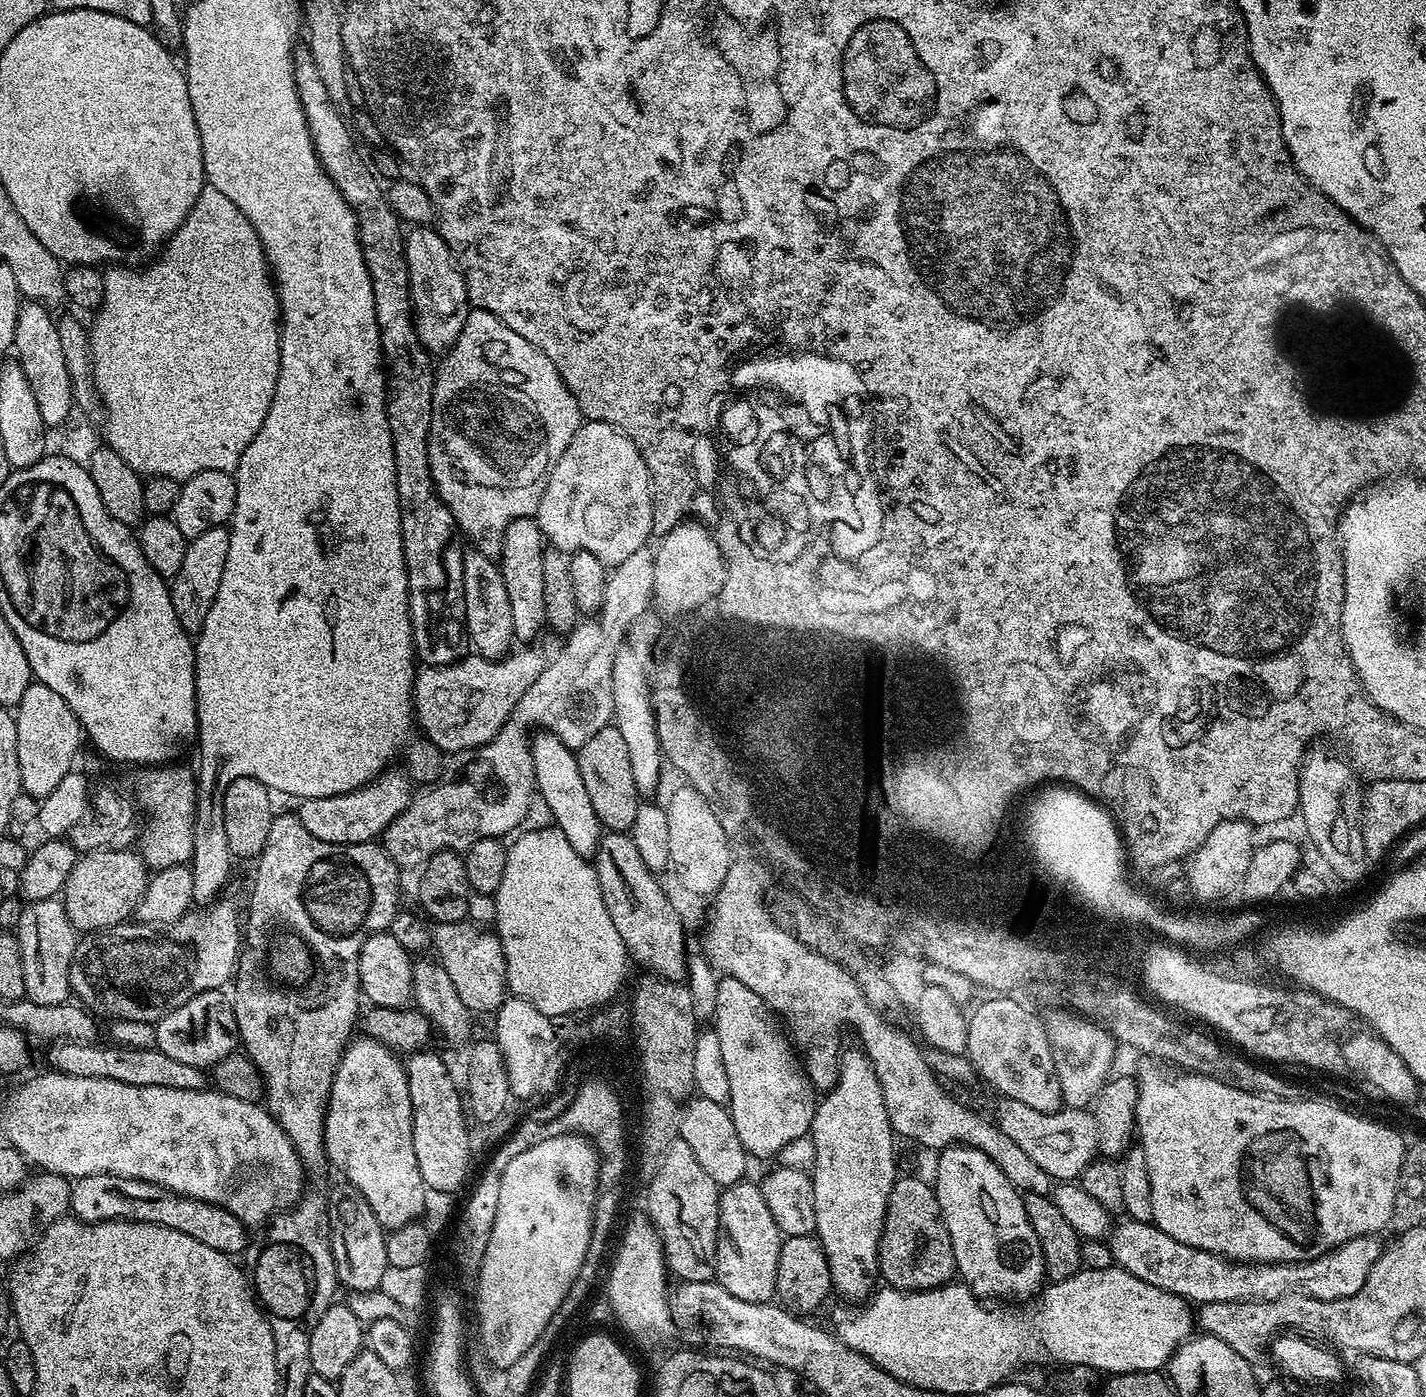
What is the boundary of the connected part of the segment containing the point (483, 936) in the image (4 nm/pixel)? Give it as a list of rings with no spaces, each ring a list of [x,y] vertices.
[[[464,920],[433,923],[432,945],[438,962],[450,974],[450,982],[454,982],[454,990],[458,990],[458,998],[466,1002],[473,1014],[480,1012],[495,1013],[509,995],[508,971],[504,946],[495,931],[487,932],[476,924],[468,924]]]

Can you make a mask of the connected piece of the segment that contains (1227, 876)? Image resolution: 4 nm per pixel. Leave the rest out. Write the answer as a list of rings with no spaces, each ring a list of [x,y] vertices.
[[[1223,820],[1211,831],[1210,837],[1202,846],[1196,848],[1188,862],[1186,870],[1186,881],[1190,884],[1190,892],[1196,896],[1202,903],[1214,902],[1230,895],[1235,889],[1241,887],[1244,874],[1249,865],[1252,852],[1256,845],[1254,838],[1255,829],[1253,825],[1246,820]]]

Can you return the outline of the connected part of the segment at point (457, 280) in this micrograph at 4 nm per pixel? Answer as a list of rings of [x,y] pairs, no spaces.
[[[416,226],[404,237],[404,257],[410,274],[412,311],[422,346],[433,354],[444,354],[456,345],[470,311],[468,283],[446,241],[432,226]]]

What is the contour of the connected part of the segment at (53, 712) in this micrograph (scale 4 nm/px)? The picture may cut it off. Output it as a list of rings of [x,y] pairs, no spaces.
[[[33,682],[28,685],[14,709],[18,734],[18,770],[20,786],[25,797],[43,798],[50,794],[68,772],[73,771],[80,752],[82,729],[80,719],[66,706],[63,698],[54,694],[50,686]]]

